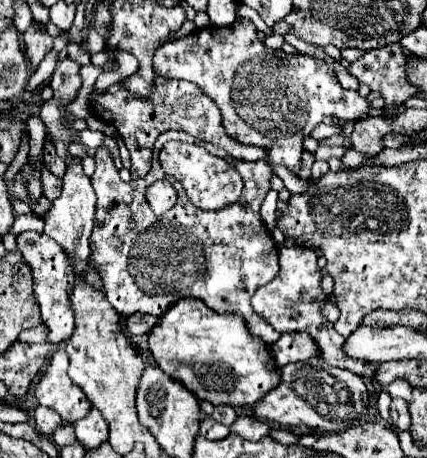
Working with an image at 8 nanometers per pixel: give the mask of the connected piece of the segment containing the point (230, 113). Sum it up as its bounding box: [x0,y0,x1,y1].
[154,17,368,173]

